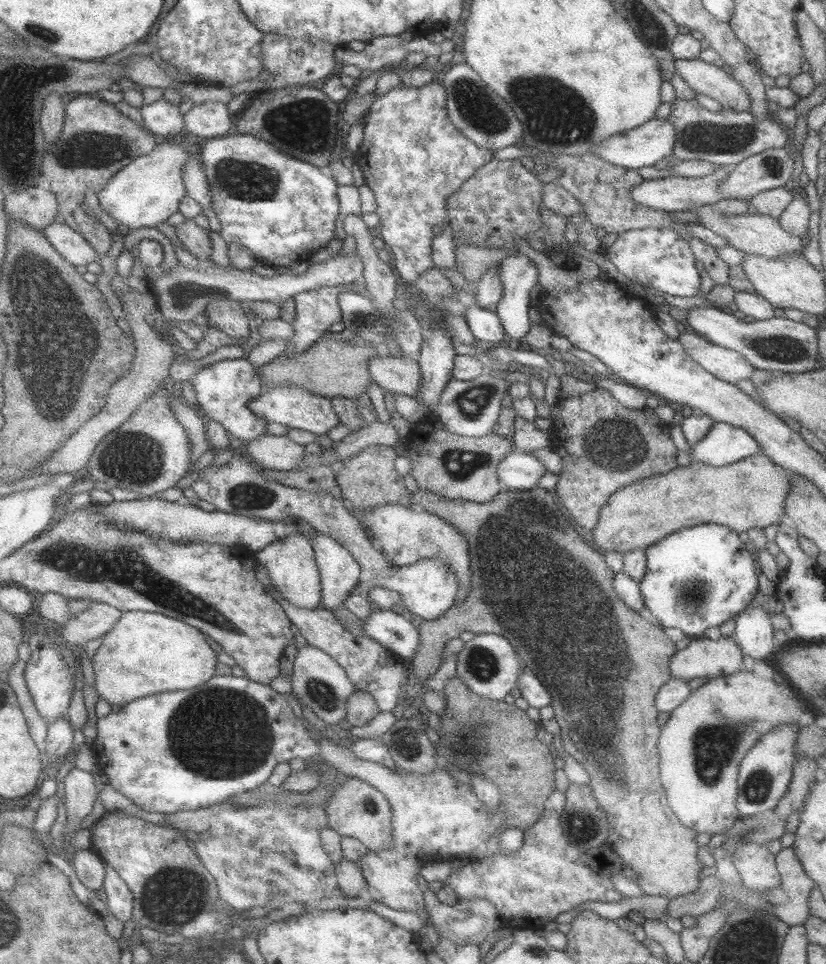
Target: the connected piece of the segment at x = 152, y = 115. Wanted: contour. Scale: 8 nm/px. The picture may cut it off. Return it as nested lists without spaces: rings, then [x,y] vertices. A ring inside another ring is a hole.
[[[160,99],[142,108],[147,128],[154,134],[165,139],[180,135],[187,128],[186,114],[182,114],[180,105]]]

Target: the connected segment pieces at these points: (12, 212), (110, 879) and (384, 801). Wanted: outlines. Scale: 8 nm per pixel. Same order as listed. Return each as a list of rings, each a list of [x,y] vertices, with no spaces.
[[[34,187],[9,195],[6,211],[11,220],[18,219],[36,230],[43,230],[56,223],[58,214],[61,214],[60,206],[59,197],[52,190]]]
[[[105,859],[105,863],[107,866],[105,889],[109,896],[108,908],[120,921],[128,924],[135,915],[134,891],[108,859]]]
[[[350,777],[335,790],[327,804],[328,826],[345,837],[354,837],[367,844],[372,851],[391,849],[395,845],[395,811],[391,799],[377,786],[358,777]]]

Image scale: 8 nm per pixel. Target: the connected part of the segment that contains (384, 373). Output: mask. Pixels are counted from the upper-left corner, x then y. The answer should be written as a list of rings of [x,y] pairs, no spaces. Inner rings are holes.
[[[378,355],[371,360],[373,380],[386,392],[419,395],[423,385],[423,370],[417,357],[383,357]]]

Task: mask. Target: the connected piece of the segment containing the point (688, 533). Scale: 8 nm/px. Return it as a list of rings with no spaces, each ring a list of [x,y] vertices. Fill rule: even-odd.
[[[713,522],[699,524],[665,536],[646,550],[647,572],[639,587],[646,608],[660,620],[662,628],[678,628],[691,638],[702,638],[706,630],[720,627],[748,607],[758,590],[757,564],[738,533]]]

